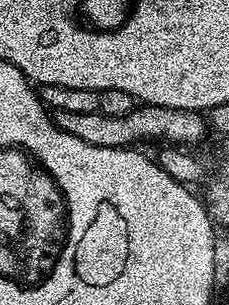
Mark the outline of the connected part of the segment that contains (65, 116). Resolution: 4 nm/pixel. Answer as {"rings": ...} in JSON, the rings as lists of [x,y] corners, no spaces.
{"rings":[[[148,105],[134,106],[127,117],[107,117],[100,111],[95,113],[56,112],[55,122],[59,129],[79,137],[79,141],[87,141],[87,145],[100,147],[128,147],[141,145],[137,143],[153,143],[157,145],[193,145],[204,137],[207,123],[198,112],[183,109],[163,109]]]}

